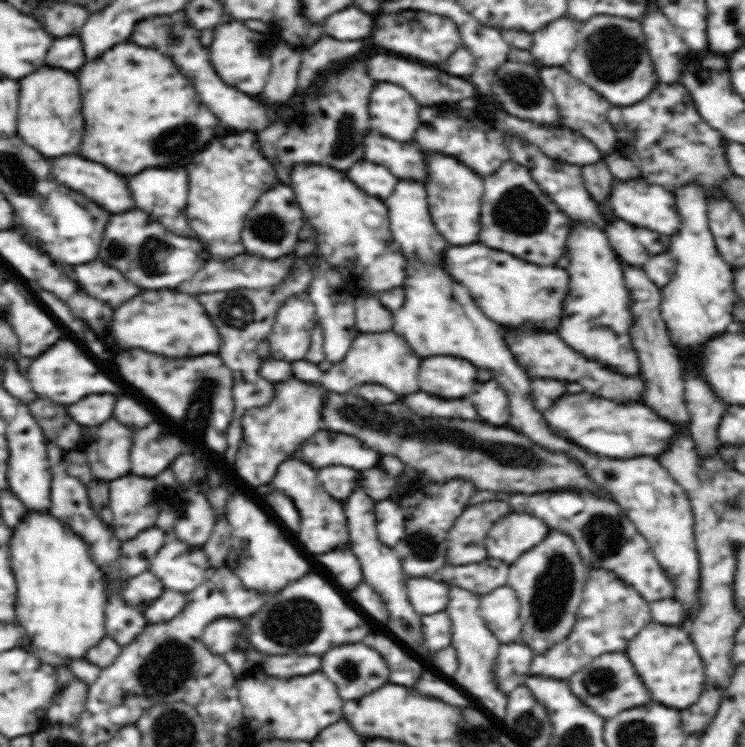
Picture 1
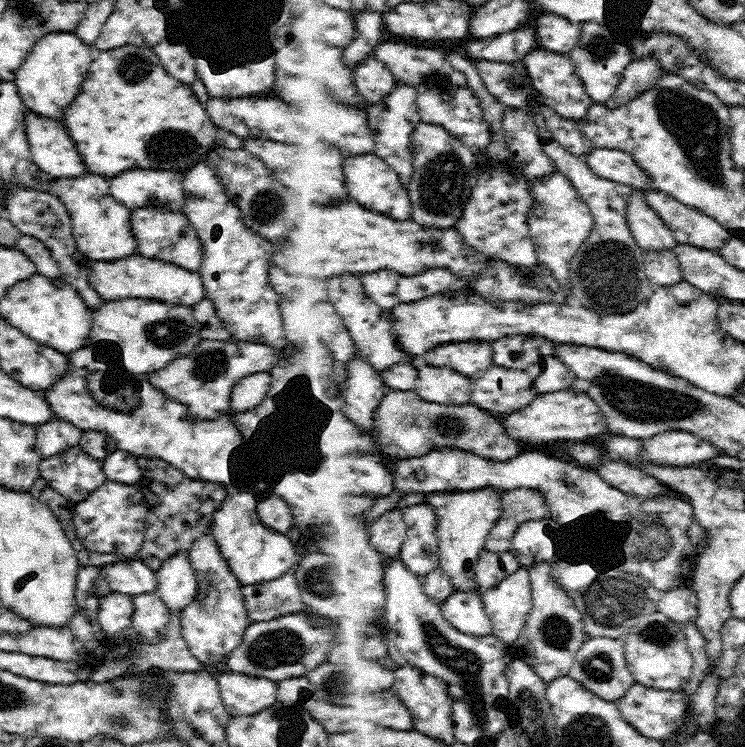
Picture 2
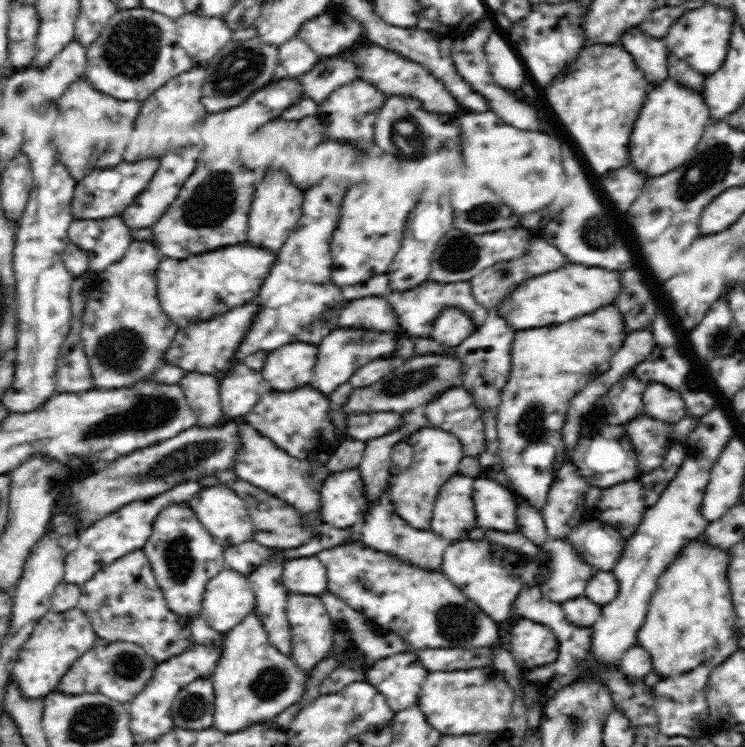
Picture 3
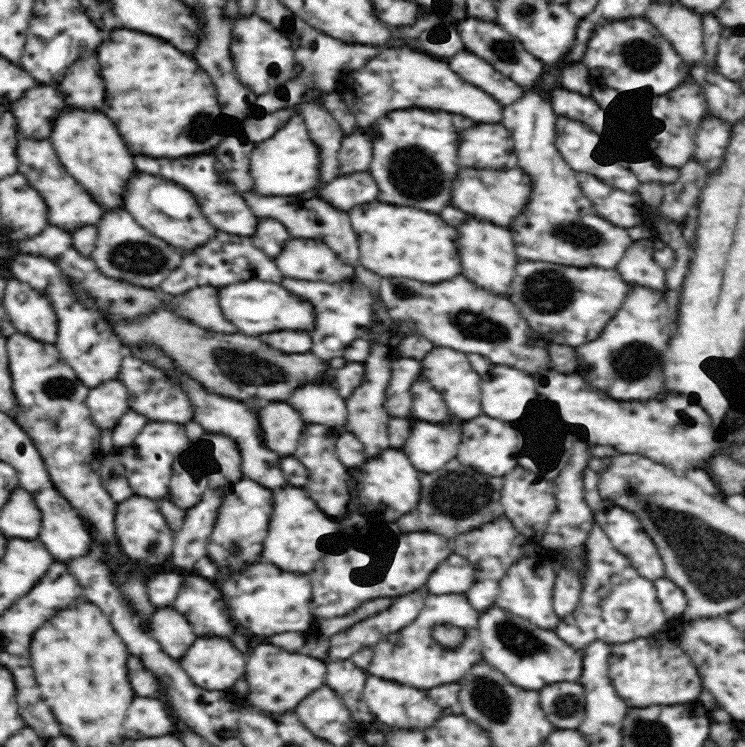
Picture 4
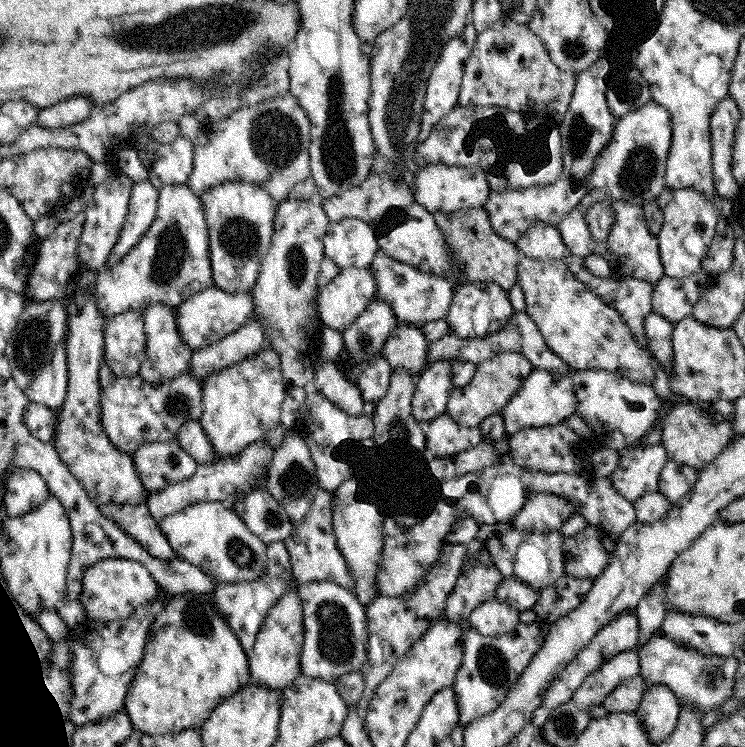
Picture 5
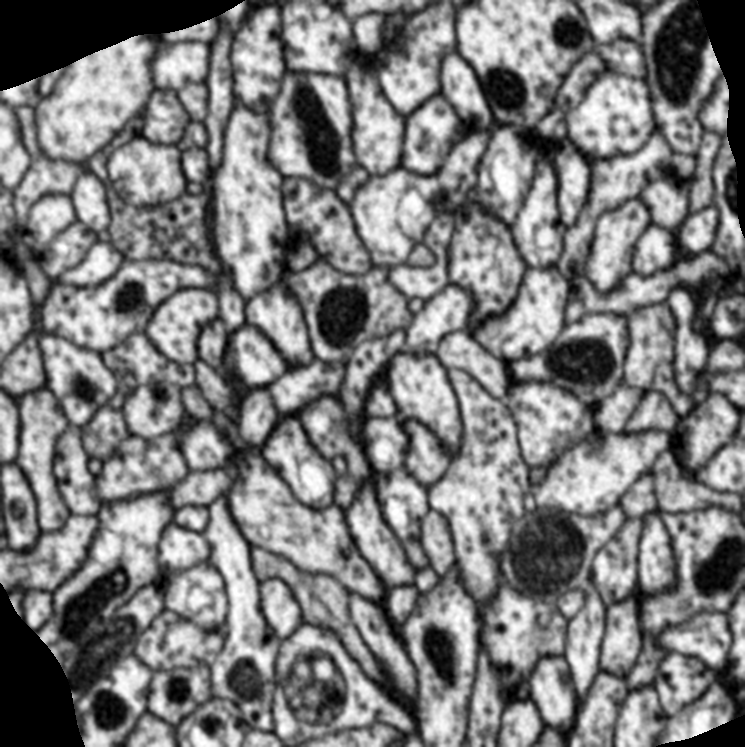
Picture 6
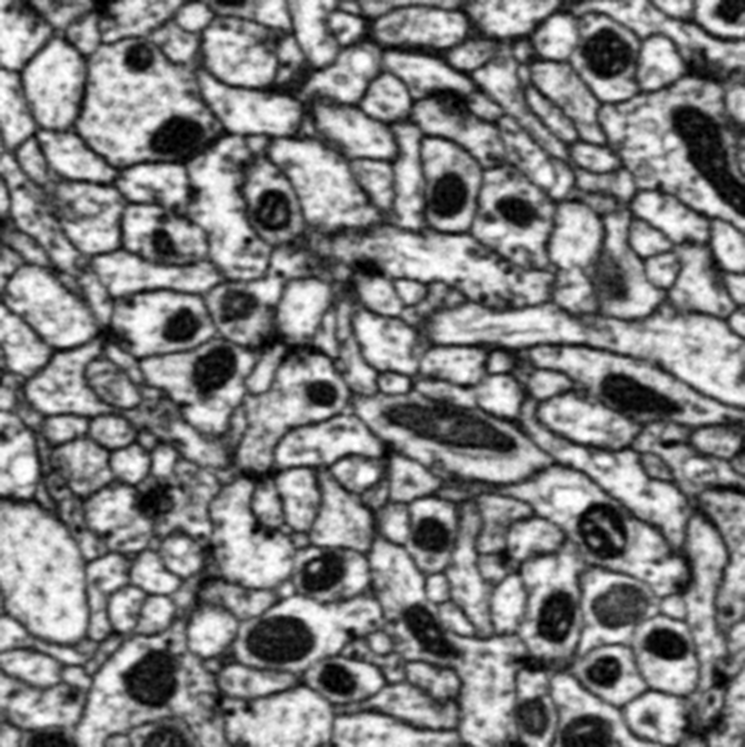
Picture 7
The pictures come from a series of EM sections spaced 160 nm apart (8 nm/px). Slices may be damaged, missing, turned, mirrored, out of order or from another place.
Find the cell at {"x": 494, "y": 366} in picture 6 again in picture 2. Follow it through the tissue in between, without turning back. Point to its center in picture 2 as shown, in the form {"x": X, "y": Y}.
{"x": 382, "y": 287}

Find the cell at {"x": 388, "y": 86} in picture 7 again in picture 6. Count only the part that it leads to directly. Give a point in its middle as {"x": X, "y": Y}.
{"x": 654, "y": 254}

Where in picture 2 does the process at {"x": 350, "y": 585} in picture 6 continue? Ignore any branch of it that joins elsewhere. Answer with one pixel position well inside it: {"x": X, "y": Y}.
{"x": 465, "y": 518}

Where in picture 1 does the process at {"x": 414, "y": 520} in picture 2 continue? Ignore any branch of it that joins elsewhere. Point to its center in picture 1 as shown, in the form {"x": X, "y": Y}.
{"x": 432, "y": 510}

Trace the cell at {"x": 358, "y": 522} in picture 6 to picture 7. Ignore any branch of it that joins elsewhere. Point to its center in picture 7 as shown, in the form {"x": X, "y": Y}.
{"x": 578, "y": 414}

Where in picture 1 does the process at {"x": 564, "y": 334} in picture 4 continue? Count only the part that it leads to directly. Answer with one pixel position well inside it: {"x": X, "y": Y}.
{"x": 510, "y": 291}

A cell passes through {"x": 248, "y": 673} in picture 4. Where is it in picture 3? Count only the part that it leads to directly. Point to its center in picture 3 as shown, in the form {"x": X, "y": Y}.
{"x": 478, "y": 702}

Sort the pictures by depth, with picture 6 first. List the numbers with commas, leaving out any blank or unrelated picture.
6, 2, 7, 1, 3, 5, 4

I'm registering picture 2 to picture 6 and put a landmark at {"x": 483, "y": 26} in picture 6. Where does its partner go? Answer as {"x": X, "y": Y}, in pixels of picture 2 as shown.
{"x": 91, "y": 147}

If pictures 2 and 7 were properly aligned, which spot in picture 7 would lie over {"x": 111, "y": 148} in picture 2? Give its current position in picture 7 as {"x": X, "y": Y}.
{"x": 111, "y": 143}

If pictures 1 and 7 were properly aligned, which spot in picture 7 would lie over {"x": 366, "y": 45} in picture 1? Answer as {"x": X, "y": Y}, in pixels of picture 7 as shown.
{"x": 368, "y": 42}

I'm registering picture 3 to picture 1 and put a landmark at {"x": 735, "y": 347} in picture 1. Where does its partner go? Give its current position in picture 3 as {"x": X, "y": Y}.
{"x": 4, "y": 343}

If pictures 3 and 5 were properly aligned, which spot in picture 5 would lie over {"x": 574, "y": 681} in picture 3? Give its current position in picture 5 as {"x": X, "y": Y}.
{"x": 735, "y": 460}

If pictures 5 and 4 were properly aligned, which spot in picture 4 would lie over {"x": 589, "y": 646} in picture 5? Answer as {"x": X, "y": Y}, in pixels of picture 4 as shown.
{"x": 45, "y": 490}

